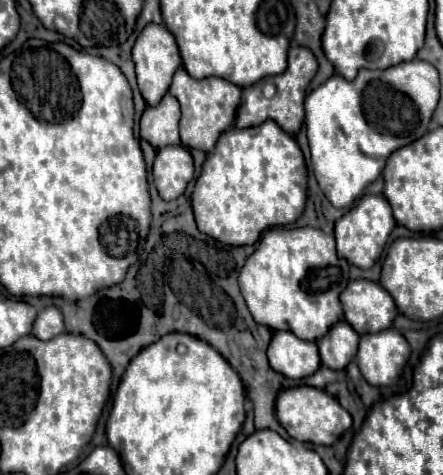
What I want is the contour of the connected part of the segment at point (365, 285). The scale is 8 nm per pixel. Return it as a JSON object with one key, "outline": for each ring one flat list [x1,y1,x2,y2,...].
{"outline":[[352,280,340,294,346,322,358,332,380,332,392,326,398,314,392,296,372,280]]}

